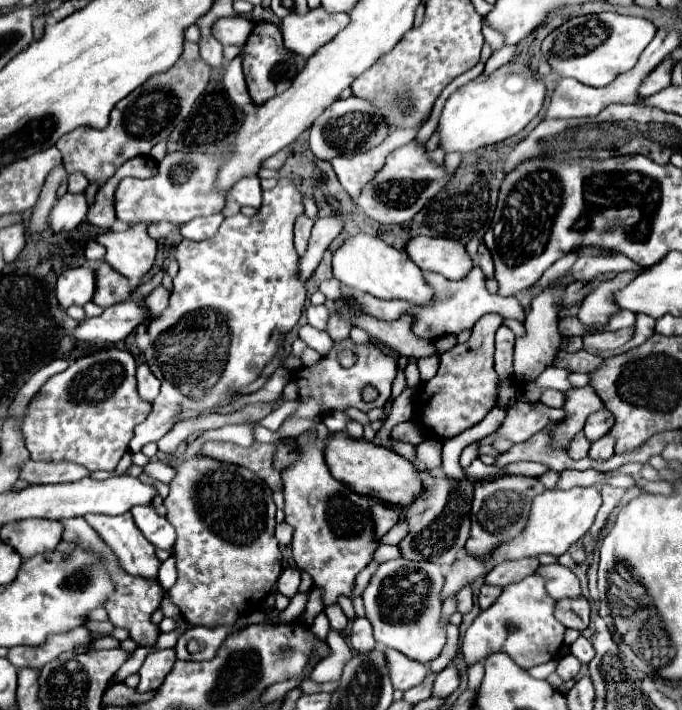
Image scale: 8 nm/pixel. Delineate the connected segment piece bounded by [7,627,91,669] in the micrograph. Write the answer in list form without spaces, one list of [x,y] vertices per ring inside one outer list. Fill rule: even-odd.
[[[75,627],[73,631],[61,633],[61,635],[49,635],[49,639],[43,645],[37,647],[11,647],[7,653],[7,659],[17,667],[43,667],[45,663],[59,657],[61,651],[73,649],[79,643],[87,643],[89,629]]]

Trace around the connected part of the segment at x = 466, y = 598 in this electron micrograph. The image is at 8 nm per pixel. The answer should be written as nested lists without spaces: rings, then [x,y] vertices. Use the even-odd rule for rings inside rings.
[[[465,585],[457,595],[455,595],[455,599],[457,599],[457,611],[459,613],[469,613],[471,611],[471,607],[473,607],[473,591],[471,591],[471,587],[469,585]]]

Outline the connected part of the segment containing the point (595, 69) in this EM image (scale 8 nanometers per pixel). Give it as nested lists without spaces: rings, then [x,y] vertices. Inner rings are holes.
[[[613,11],[581,15],[553,29],[541,43],[541,53],[551,69],[561,77],[573,77],[589,87],[605,87],[617,75],[635,67],[643,49],[655,37],[657,27],[641,17],[619,15]]]

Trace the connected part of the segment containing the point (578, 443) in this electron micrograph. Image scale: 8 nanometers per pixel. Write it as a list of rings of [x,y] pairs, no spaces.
[[[577,433],[577,435],[571,439],[569,447],[567,447],[567,455],[569,455],[571,459],[583,459],[583,457],[587,457],[589,447],[591,447],[591,443],[585,439],[585,435],[583,435],[583,433]]]

